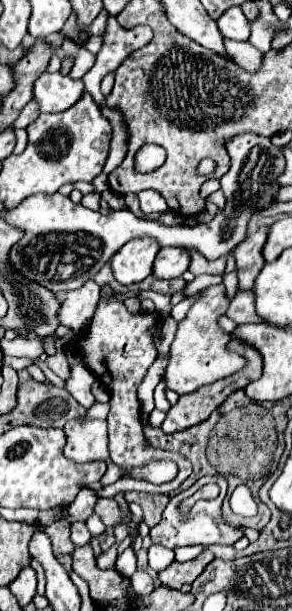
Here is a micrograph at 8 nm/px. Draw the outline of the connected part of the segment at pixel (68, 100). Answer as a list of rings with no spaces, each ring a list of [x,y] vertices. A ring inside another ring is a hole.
[[[46,71],[34,83],[34,101],[40,105],[42,113],[60,113],[72,107],[80,99],[82,91],[82,81],[74,81],[60,71]]]

